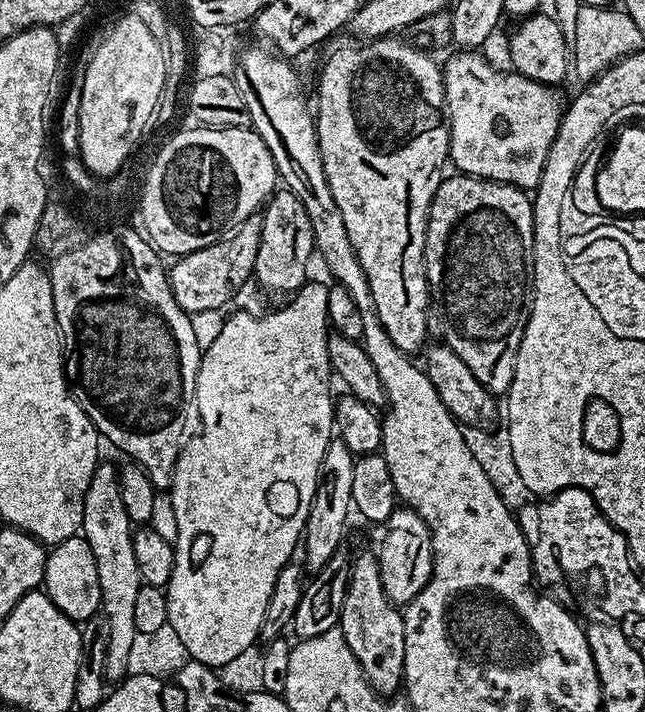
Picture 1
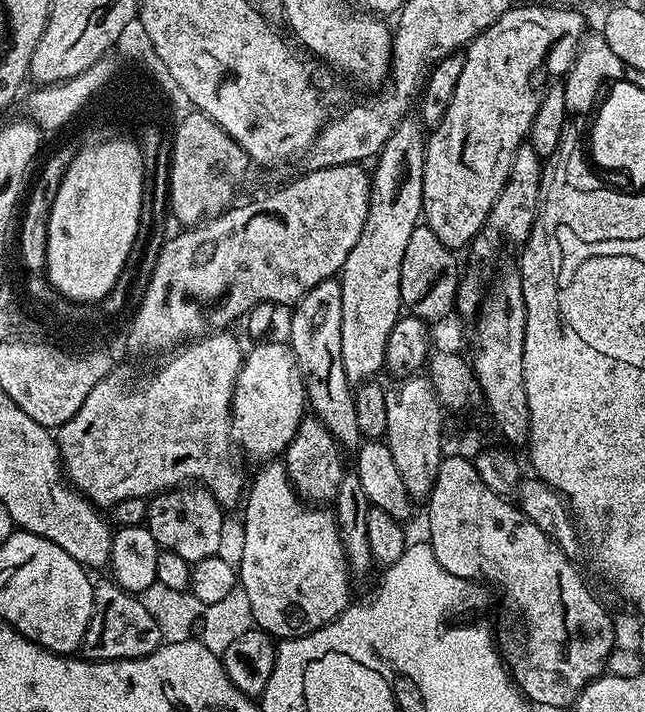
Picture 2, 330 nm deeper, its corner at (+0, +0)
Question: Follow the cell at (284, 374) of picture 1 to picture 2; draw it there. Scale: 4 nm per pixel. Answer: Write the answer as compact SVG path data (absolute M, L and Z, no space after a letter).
M268 342L247 349L232 395L232 423L235 439L247 455L276 458L288 447L306 415L304 375L287 343L264 343Z

